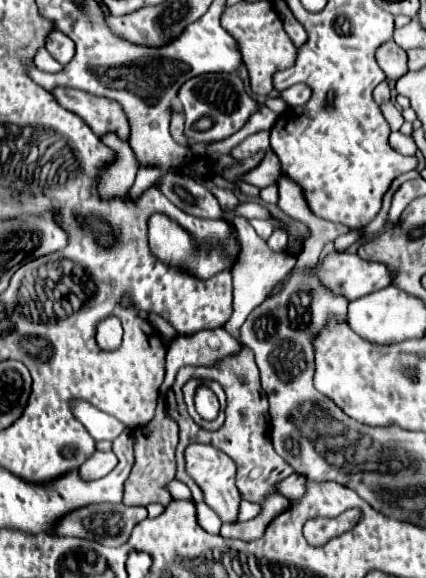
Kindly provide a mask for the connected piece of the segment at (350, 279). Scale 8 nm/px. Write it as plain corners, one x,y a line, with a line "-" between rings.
331,253
317,267
319,279
333,293
347,297
349,301
379,291
393,283
393,271
375,261
365,261
351,253

